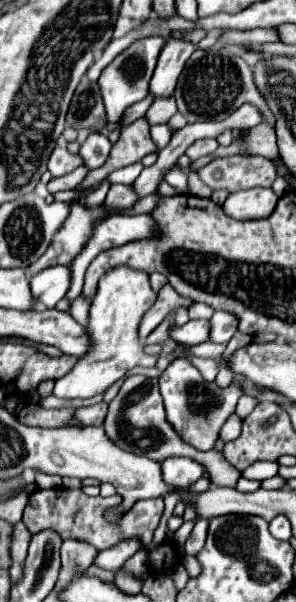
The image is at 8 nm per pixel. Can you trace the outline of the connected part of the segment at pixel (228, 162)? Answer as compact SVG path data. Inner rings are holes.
M233 155L215 159L199 171L199 177L211 189L225 189L229 193L237 193L241 189L271 187L277 173L273 171L273 163L269 163L269 159L265 157ZM215 171L221 171L221 179L213 177Z

